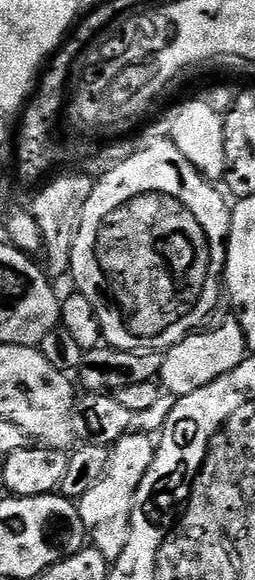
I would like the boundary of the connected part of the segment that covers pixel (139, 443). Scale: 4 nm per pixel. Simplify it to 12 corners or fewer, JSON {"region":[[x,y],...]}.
{"region":[[130,431],[108,473],[78,498],[91,544],[110,563],[126,551],[132,499],[157,442]]}

